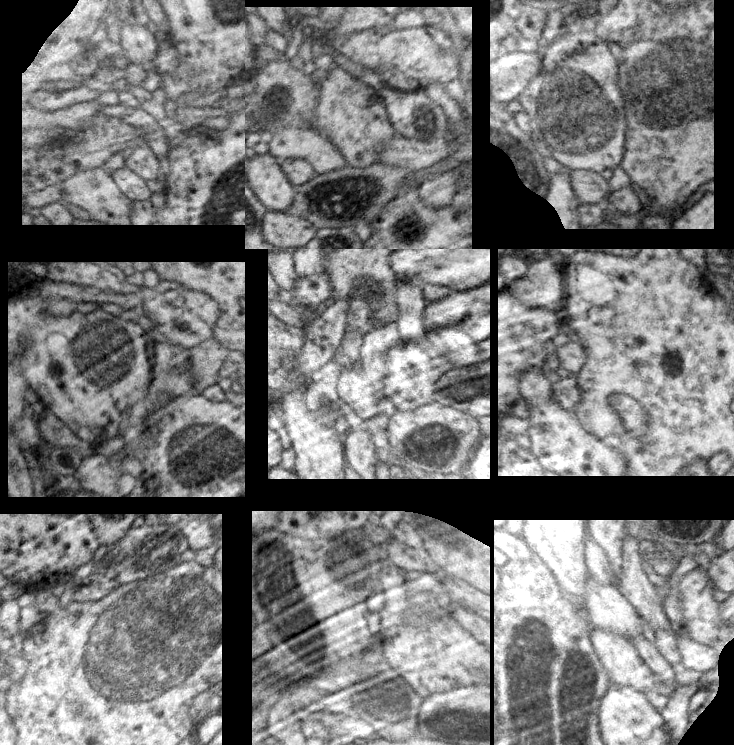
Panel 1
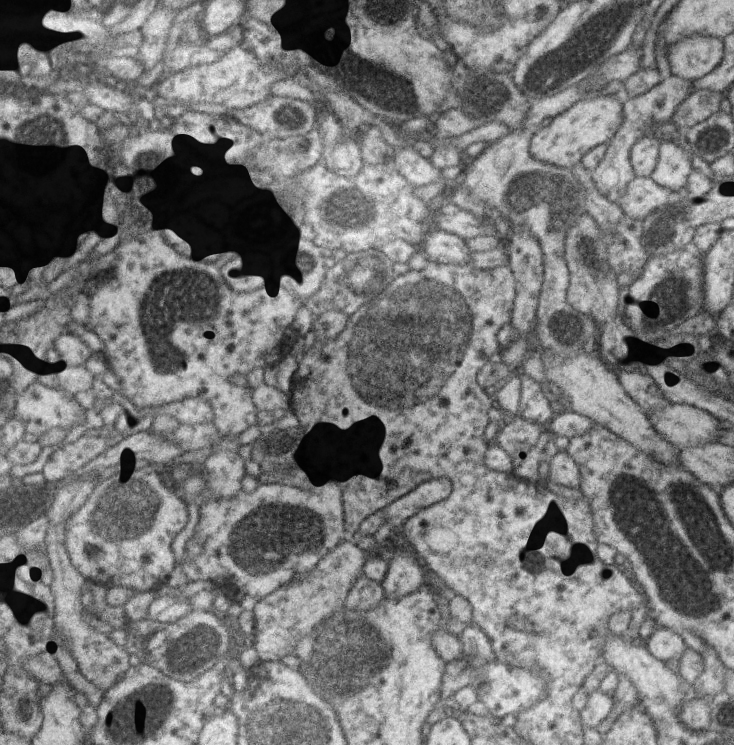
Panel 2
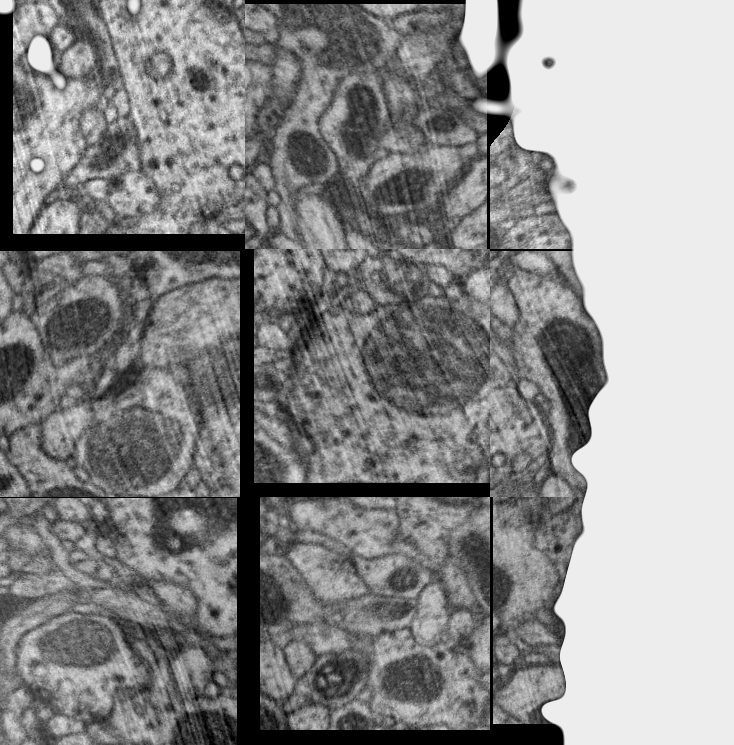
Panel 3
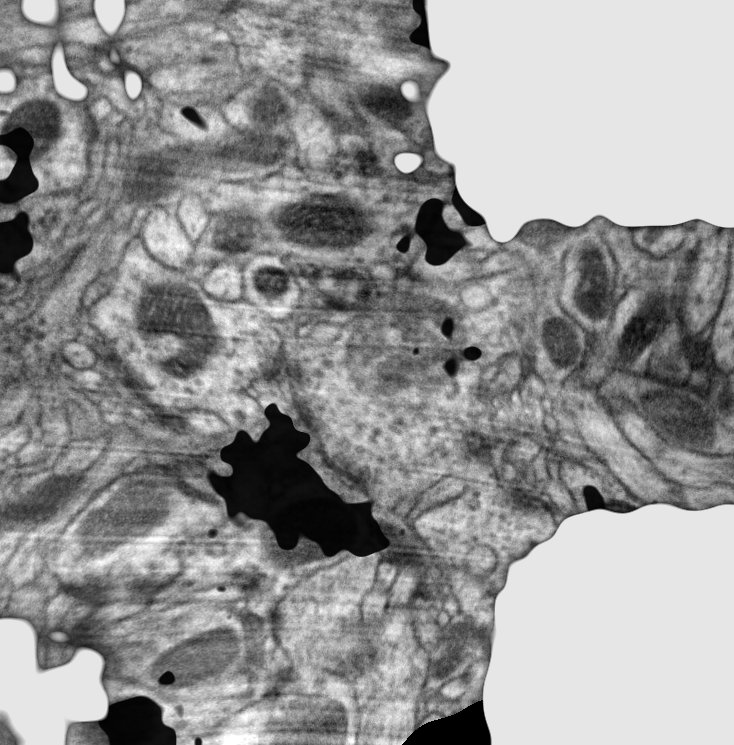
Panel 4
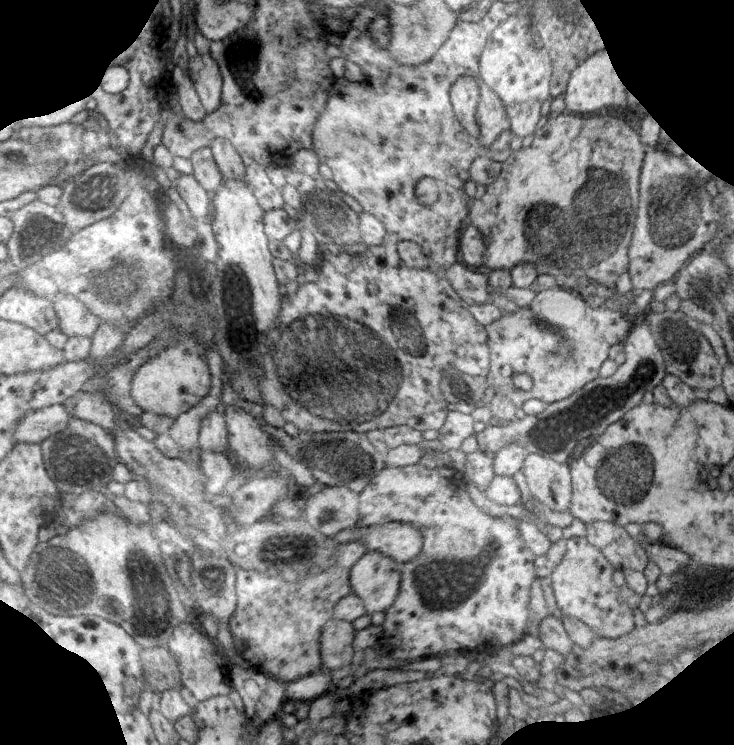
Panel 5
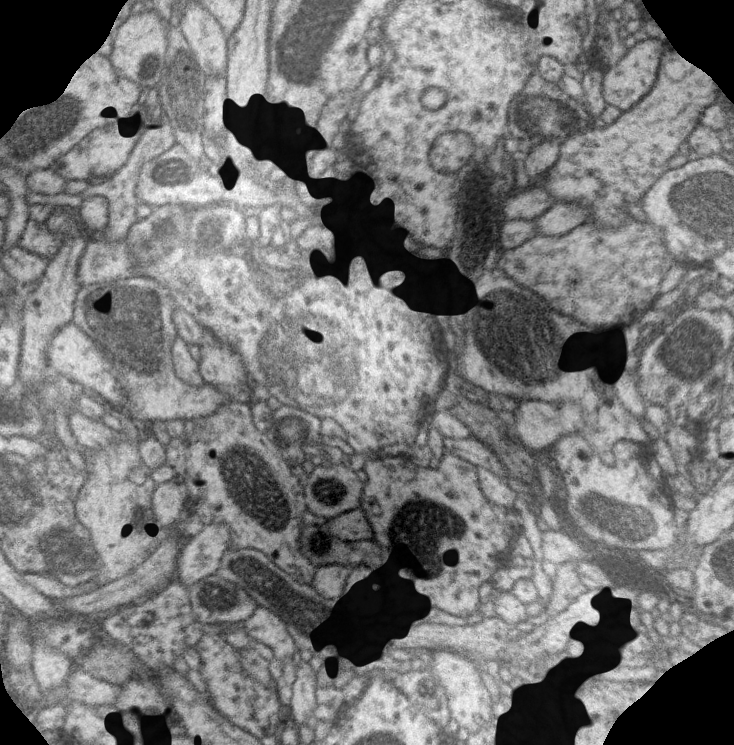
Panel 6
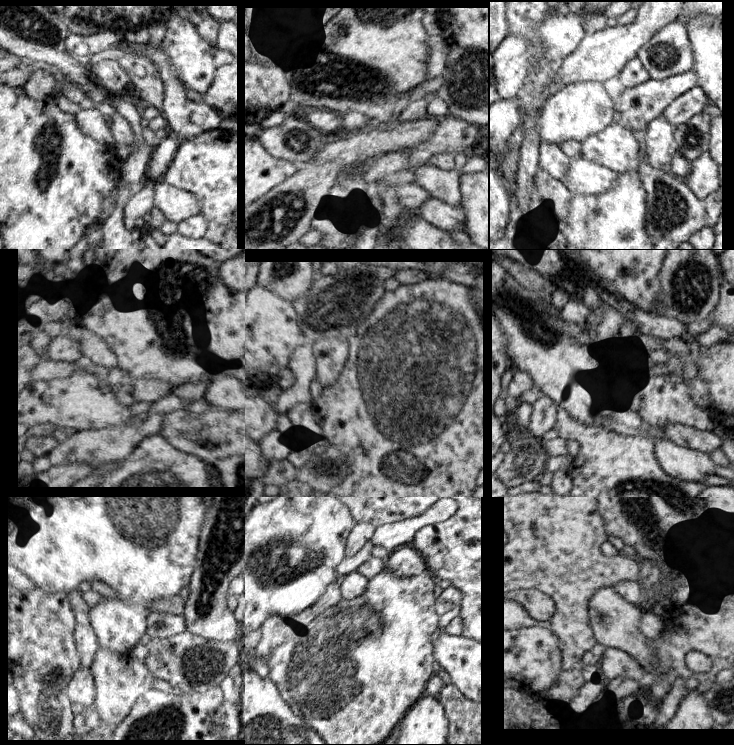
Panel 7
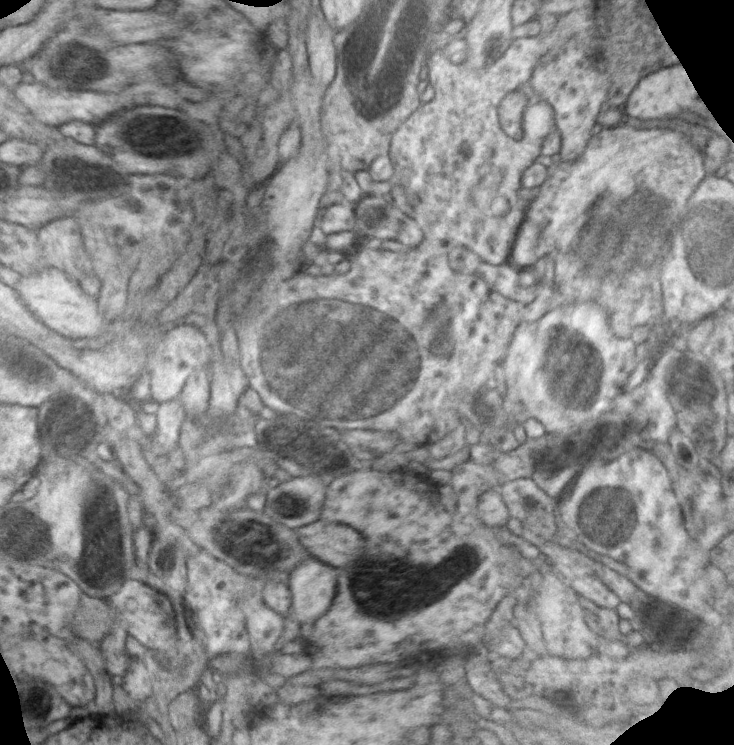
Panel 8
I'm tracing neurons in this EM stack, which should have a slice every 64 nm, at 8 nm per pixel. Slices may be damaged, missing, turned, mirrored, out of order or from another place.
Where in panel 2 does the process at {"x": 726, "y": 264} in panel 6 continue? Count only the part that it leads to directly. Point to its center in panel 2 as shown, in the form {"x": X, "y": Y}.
{"x": 219, "y": 743}

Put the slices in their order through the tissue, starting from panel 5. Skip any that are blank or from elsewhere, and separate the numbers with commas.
5, 7, 8, 1, 2, 3, 4, 6

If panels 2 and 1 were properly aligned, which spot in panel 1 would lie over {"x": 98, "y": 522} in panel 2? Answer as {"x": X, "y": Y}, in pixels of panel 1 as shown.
{"x": 72, "y": 345}

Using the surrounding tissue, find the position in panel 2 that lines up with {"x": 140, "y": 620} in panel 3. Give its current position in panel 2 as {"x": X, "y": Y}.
{"x": 167, "y": 457}

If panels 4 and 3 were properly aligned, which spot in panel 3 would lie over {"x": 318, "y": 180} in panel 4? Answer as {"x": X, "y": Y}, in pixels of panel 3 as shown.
{"x": 423, "y": 642}

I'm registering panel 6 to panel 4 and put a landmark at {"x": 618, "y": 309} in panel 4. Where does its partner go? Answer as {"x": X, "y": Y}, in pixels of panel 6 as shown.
{"x": 157, "y": 200}

